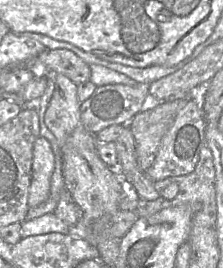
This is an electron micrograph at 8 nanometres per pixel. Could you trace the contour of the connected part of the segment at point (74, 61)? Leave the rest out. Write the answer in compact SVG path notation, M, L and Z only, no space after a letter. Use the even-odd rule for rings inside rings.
M44 50L38 57L27 64L35 76L45 76L46 71L60 73L67 76L77 85L90 81L91 69L75 53L62 50Z

